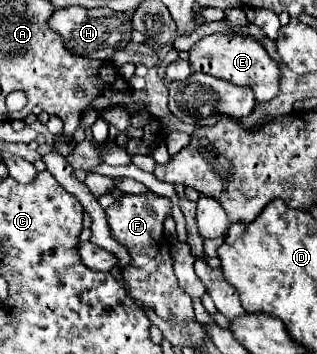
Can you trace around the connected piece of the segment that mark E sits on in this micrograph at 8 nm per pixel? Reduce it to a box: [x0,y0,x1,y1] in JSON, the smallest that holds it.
[189,34,279,102]

